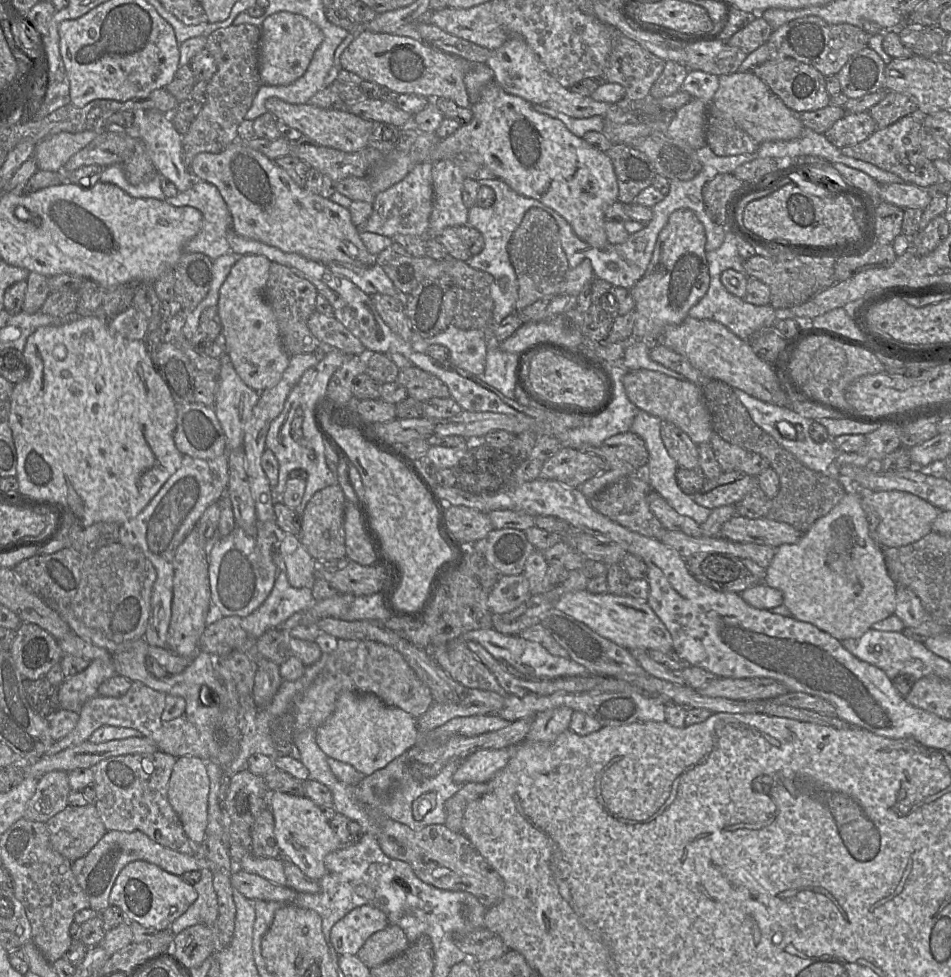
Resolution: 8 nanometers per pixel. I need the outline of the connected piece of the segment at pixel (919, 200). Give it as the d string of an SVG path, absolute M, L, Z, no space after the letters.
M912 183L880 184L879 201L888 202L901 208L925 209L932 197L927 188Z

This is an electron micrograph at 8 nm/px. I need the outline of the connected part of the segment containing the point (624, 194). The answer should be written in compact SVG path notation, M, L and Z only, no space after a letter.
M612 144L606 153L614 167L618 199L623 204L632 204L636 196L652 185L658 174L648 157L633 146Z

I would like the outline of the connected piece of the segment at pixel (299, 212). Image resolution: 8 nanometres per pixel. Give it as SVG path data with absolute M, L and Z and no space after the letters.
M236 140L220 153L202 152L197 154L190 165L196 180L203 180L217 187L231 216L232 229L240 236L276 247L286 253L296 253L324 265L343 262L366 268L376 264L351 220L349 210L319 193L312 193L298 186L288 173L262 153Z

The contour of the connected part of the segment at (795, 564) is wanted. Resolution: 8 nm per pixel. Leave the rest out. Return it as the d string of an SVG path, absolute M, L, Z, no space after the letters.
M850 487L842 500L828 514L816 520L811 527L803 533L799 541L793 544L782 544L776 548L773 560L766 569L763 582L783 593L783 605L789 609L793 618L813 624L819 629L829 633L840 642L845 639L860 638L874 623L893 615L895 612L896 583L889 575L882 551L883 548L870 534L869 522L862 505L861 492L856 487Z

